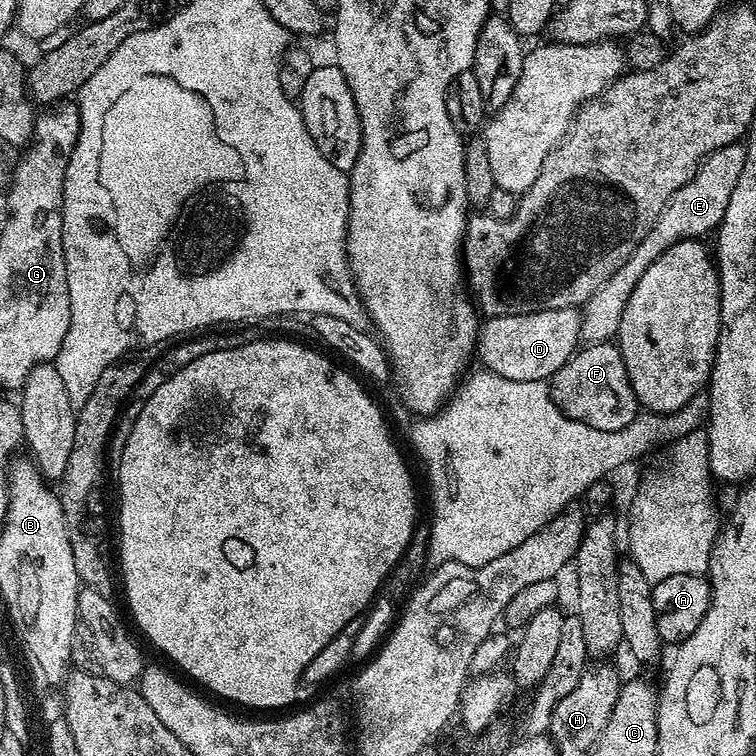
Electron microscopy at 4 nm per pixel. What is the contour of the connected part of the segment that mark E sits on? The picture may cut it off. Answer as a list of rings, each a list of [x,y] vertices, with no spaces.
[[[740,142],[708,153],[698,166],[694,178],[690,178],[682,190],[672,195],[658,222],[654,222],[650,234],[646,234],[646,238],[634,246],[634,254],[630,254],[630,258],[626,258],[626,262],[614,270],[613,276],[595,294],[590,294],[580,312],[581,341],[590,344],[611,341],[619,333],[622,310],[626,310],[626,302],[630,302],[630,294],[634,294],[634,286],[638,286],[642,274],[646,274],[646,270],[650,270],[650,266],[654,266],[654,262],[658,262],[658,258],[662,258],[670,246],[683,240],[700,240],[707,232],[708,235],[715,233],[726,214],[726,206],[730,206],[730,194],[734,194],[734,186],[738,186],[738,178],[742,178],[747,153],[747,147]]]

